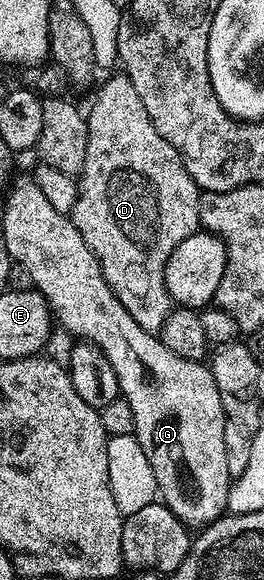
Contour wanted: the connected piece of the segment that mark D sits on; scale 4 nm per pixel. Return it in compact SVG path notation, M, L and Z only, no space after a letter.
M123 73L116 74L98 89L93 108L87 111L87 157L79 176L79 194L71 218L91 253L95 253L101 276L115 297L144 331L152 332L171 310L165 288L167 261L175 245L199 229L199 188L187 173L181 154L159 137L155 125L151 125L151 117L147 117L147 109L143 109L143 101L139 101L129 78Z

